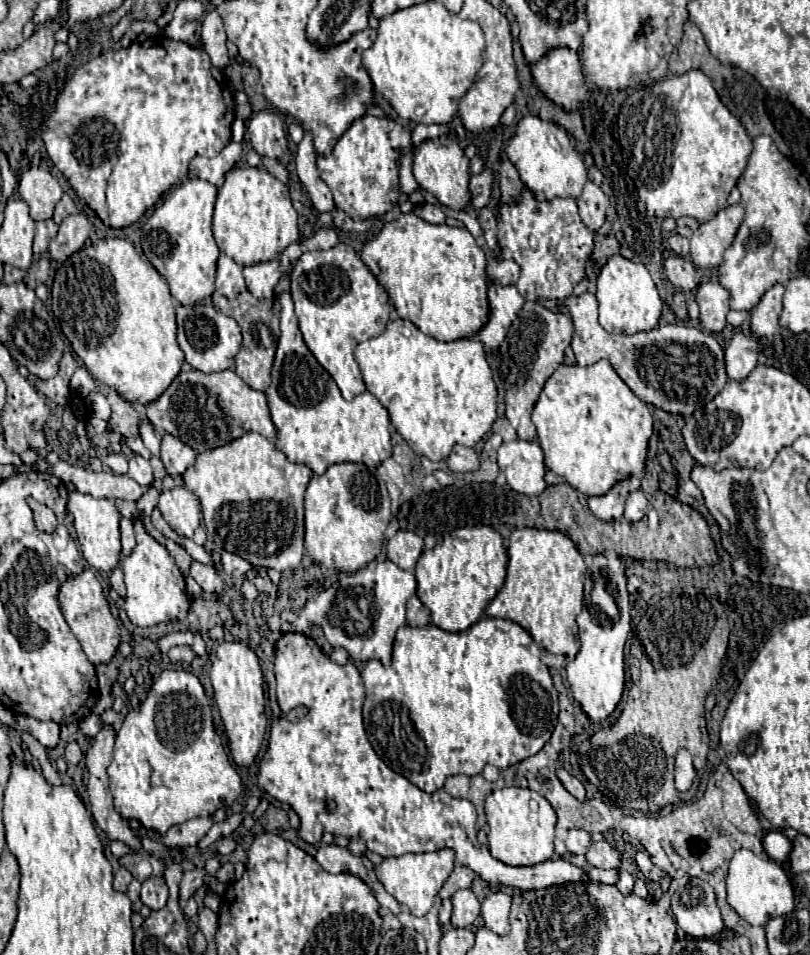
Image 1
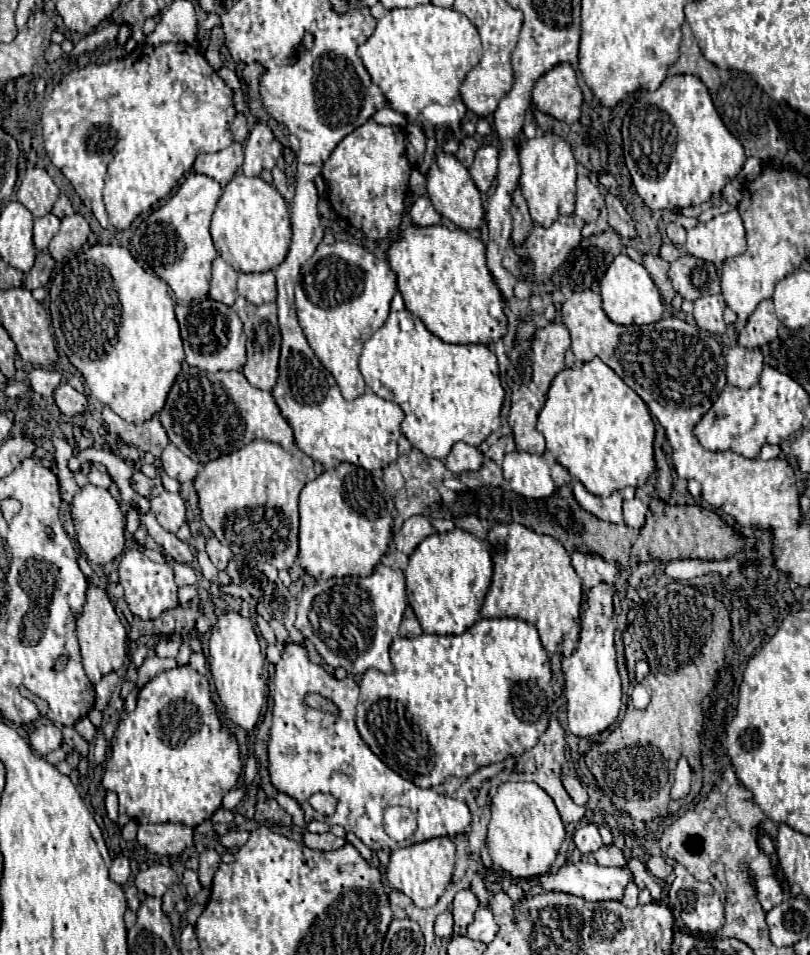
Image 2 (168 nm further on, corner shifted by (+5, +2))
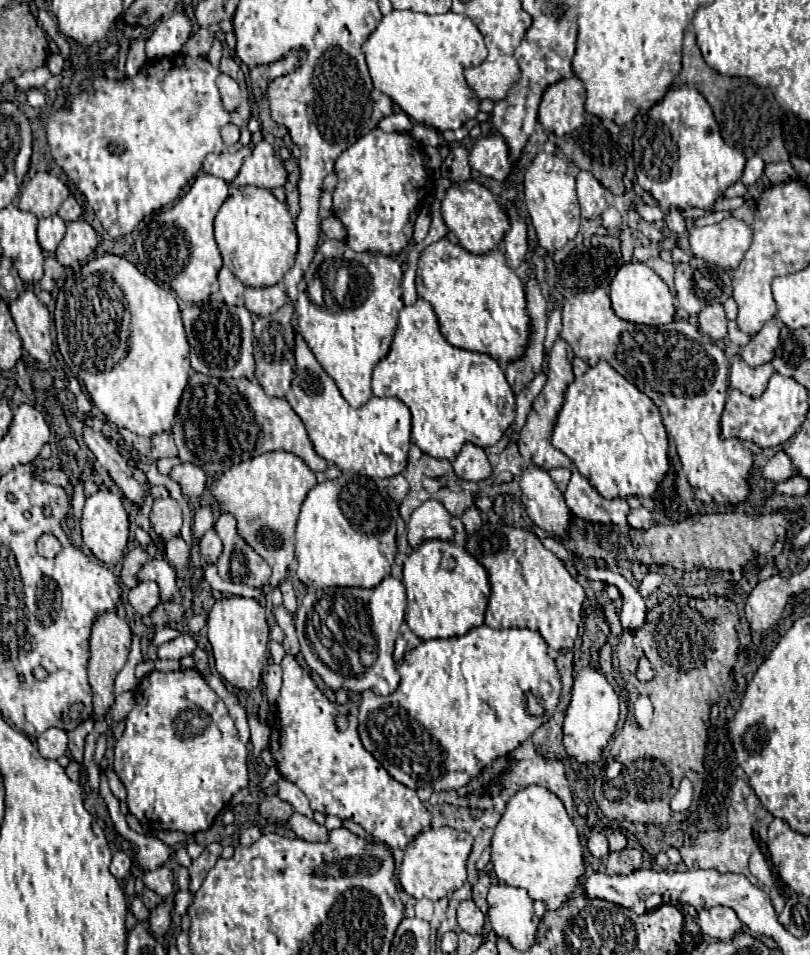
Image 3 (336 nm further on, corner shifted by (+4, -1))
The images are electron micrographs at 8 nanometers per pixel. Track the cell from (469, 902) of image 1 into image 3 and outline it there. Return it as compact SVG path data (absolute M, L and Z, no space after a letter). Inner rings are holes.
M464 900L458 906L458 926L468 932L482 932L484 926L484 914L480 912L480 908L474 904L474 900Z

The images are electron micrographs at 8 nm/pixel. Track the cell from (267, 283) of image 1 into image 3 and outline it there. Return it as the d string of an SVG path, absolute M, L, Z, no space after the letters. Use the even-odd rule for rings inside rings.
M282 282L264 288L244 288L244 304L256 316L268 316L286 304L286 292Z

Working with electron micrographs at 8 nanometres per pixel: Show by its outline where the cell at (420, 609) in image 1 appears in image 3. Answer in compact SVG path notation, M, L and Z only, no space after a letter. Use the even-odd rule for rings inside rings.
M406 622L400 626L400 636L402 636L404 642L406 642L406 650L412 650L412 648L416 648L416 646L422 642L422 640L408 628Z

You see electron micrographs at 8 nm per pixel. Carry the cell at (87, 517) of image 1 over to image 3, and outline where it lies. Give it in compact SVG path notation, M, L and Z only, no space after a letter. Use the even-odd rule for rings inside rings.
M96 492L86 498L82 514L82 538L84 544L102 564L118 564L124 556L128 544L128 512L122 504L122 498L112 492Z

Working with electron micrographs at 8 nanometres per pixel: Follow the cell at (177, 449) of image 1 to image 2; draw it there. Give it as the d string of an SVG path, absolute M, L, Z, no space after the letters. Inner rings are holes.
M169 443L161 455L165 473L181 483L193 481L197 475L197 463L193 463L185 453L181 453L173 443Z

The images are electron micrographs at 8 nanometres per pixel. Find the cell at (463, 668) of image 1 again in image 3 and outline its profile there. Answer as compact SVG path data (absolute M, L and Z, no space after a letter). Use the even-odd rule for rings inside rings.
M486 624L472 628L468 634L464 636L454 636L454 638L446 638L446 640L424 640L418 648L410 650L404 654L404 658L396 664L398 672L400 672L400 684L398 688L388 694L388 696L380 696L372 690L362 692L362 700L360 700L360 714L358 714L358 732L360 732L360 740L364 744L364 748L388 770L388 774L398 780L400 784L408 786L408 788L420 788L424 784L432 786L436 792L440 790L460 790L464 786L468 786L468 782L492 760L500 758L500 756L508 756L512 754L522 742L526 742L534 730L538 730L542 724L546 724L550 720L550 716L556 710L558 704L558 696L560 696L560 674L556 670L554 660L550 660L548 656L548 646L542 640L542 636L536 630L528 630L528 628L502 628L502 630L494 630Z

